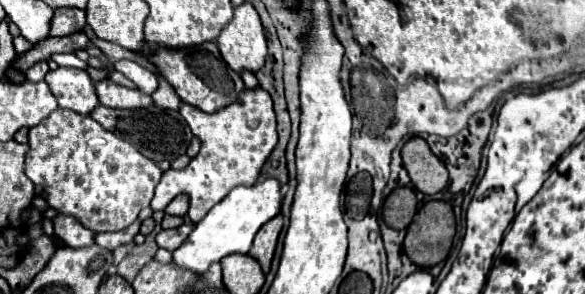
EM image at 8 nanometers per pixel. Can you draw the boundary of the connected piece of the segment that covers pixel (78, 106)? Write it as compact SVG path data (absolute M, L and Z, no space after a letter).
M59 67L45 75L47 85L51 87L59 107L71 109L79 115L89 115L97 105L97 93L87 71L73 67Z

